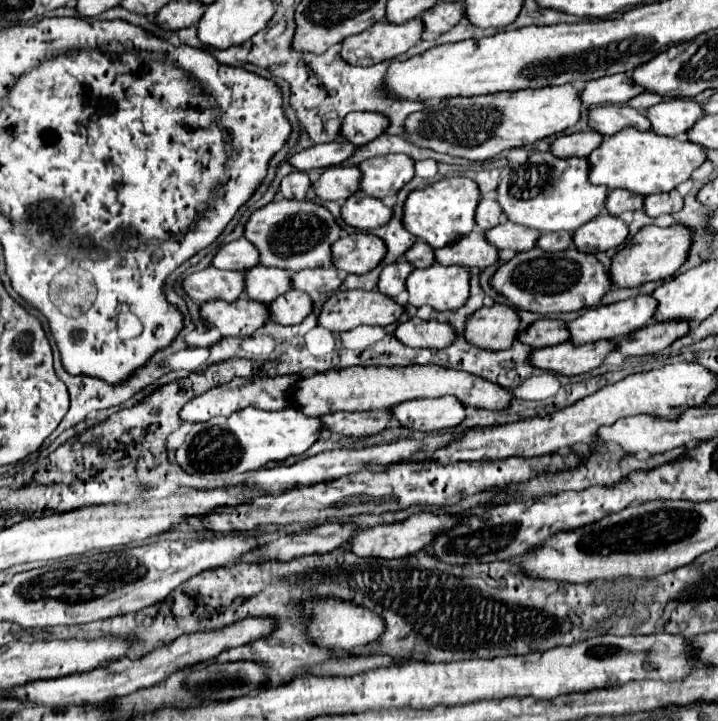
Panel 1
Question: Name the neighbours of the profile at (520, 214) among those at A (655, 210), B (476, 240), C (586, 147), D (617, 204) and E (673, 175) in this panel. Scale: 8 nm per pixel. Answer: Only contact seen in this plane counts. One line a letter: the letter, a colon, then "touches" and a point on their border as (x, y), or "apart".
A: apart
B: apart
C: touches (567, 157)
D: touches (605, 200)
E: touches (589, 178)

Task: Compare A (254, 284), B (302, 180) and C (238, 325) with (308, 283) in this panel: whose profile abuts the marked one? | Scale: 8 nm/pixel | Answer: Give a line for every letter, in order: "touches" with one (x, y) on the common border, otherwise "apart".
A: touches (291, 281)
B: apart
C: apart

